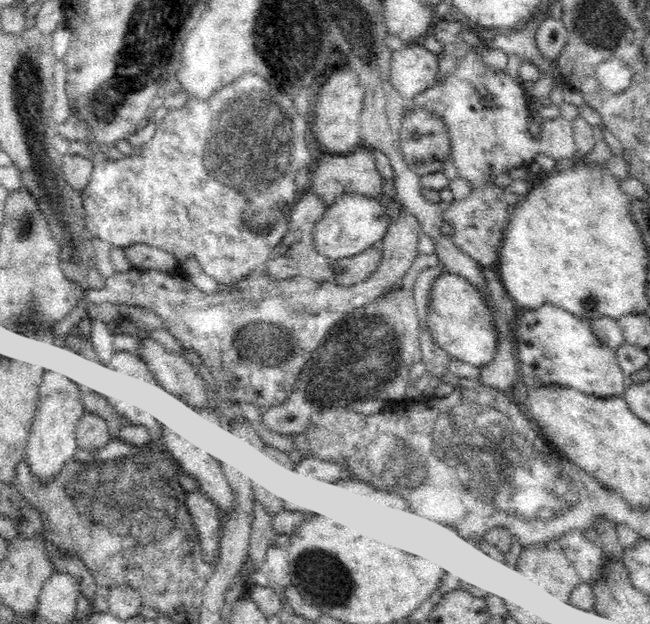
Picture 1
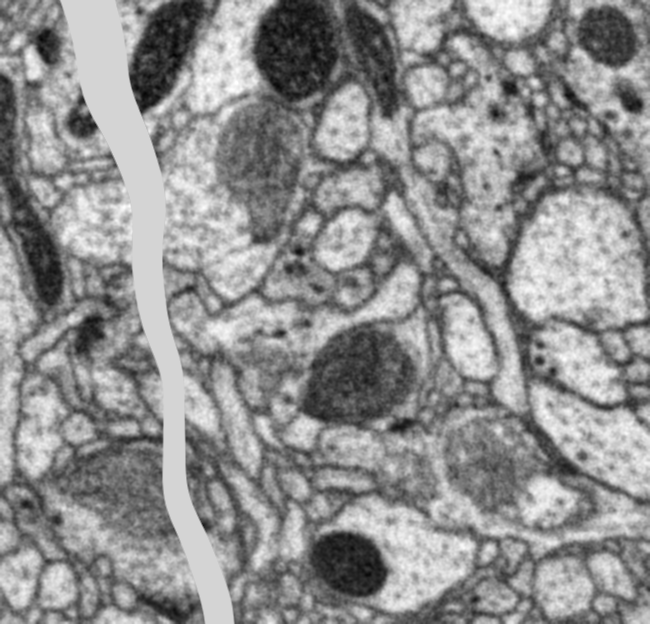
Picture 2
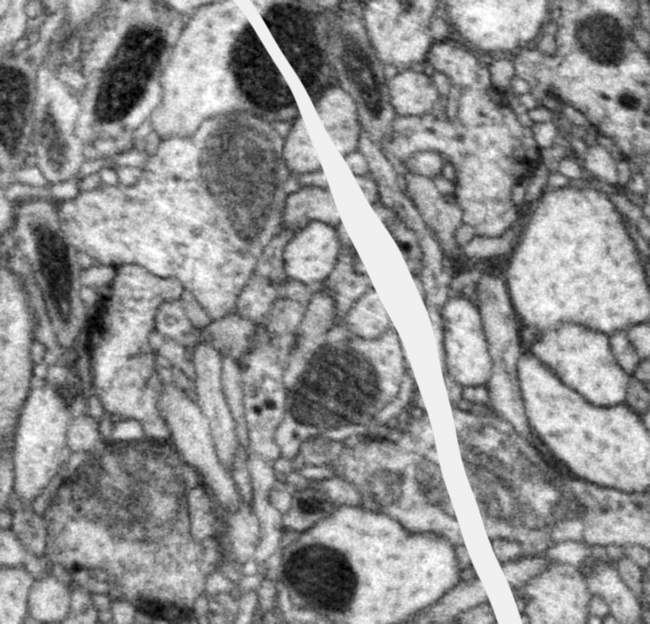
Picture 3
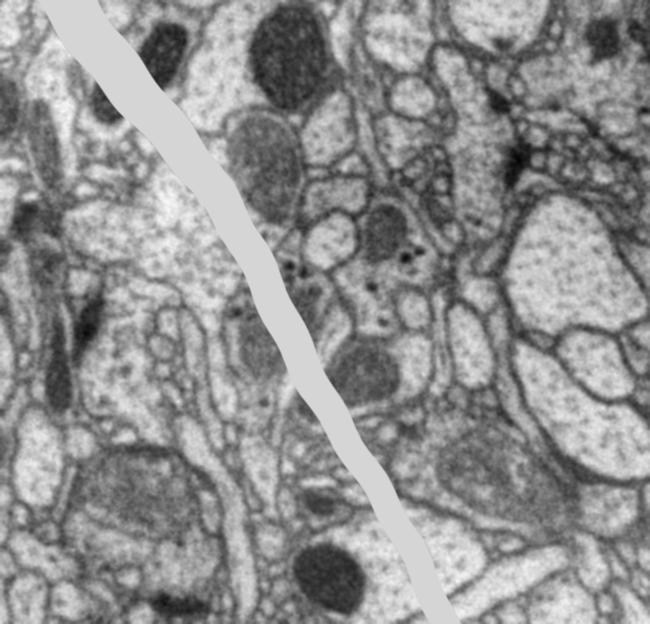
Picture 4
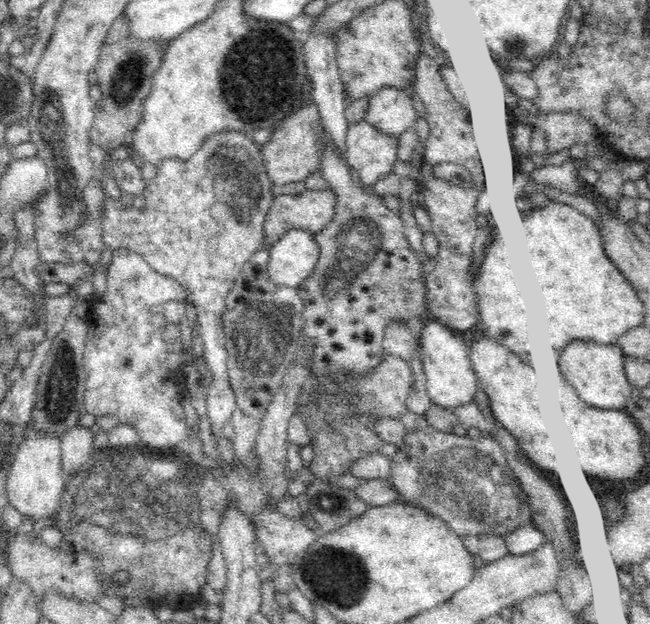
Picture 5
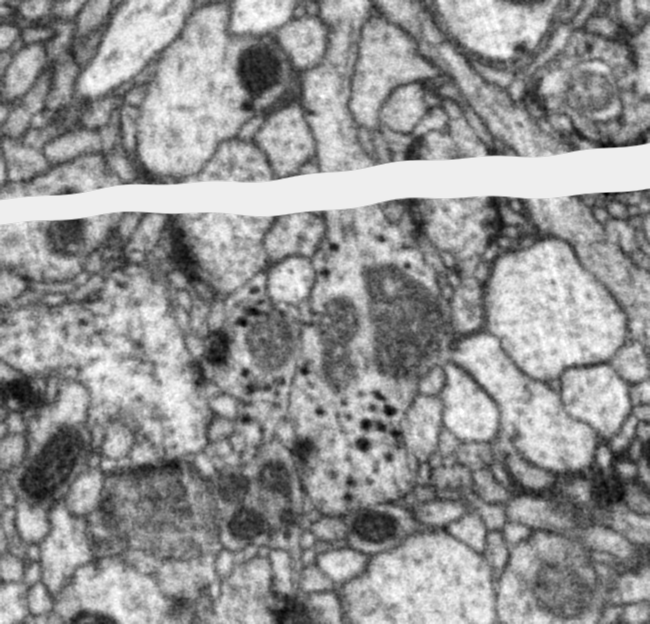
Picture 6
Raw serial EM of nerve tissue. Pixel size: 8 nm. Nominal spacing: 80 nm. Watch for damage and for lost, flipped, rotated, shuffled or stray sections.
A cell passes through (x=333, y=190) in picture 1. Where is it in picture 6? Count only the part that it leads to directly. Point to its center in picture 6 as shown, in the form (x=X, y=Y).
(x=298, y=232)

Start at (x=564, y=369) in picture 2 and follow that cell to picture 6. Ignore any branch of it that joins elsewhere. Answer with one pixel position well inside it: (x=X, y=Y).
(x=595, y=394)

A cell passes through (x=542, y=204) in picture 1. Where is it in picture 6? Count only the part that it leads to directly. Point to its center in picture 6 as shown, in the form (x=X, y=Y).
(x=553, y=316)

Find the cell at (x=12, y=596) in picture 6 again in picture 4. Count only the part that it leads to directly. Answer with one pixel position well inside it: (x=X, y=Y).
(x=2, y=501)

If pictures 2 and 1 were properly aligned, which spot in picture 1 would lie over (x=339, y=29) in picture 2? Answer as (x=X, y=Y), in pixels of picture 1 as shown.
(x=327, y=22)

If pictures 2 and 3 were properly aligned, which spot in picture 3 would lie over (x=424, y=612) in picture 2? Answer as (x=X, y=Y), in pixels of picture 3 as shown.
(x=392, y=623)

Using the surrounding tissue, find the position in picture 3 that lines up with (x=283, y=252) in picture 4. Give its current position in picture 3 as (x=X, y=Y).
(x=260, y=265)

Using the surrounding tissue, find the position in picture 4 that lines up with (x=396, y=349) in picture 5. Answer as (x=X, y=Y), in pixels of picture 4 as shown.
(x=425, y=336)

